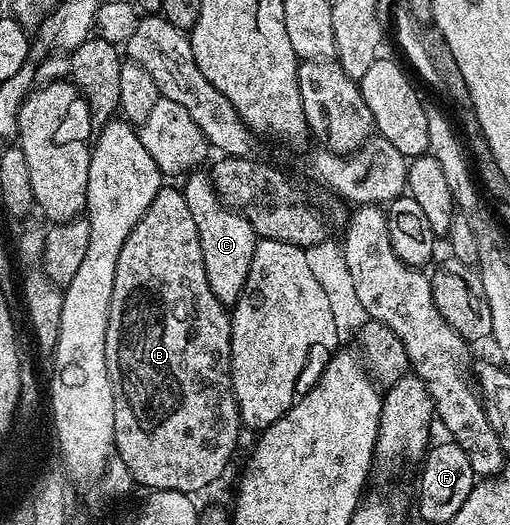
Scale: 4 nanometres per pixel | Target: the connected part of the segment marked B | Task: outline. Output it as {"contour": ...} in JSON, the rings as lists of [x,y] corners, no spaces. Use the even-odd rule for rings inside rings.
{"contour":[[[163,185],[162,191],[156,196],[156,200],[152,200],[152,204],[148,204],[148,208],[144,212],[144,216],[136,224],[136,228],[132,228],[132,232],[128,236],[128,240],[124,240],[124,248],[120,248],[120,260],[116,260],[116,280],[112,284],[112,300],[110,301],[110,315],[108,316],[108,328],[106,329],[106,359],[108,360],[108,372],[110,373],[110,383],[114,386],[114,448],[117,457],[124,463],[130,472],[131,479],[135,483],[138,482],[142,486],[147,486],[147,491],[171,490],[172,492],[180,492],[181,494],[197,495],[197,490],[202,490],[205,486],[210,486],[222,473],[226,470],[226,465],[230,462],[230,453],[234,450],[234,445],[238,442],[238,430],[240,431],[240,419],[238,417],[238,401],[234,395],[234,385],[232,384],[232,376],[230,375],[230,353],[232,352],[232,336],[230,335],[230,319],[231,311],[222,305],[220,300],[216,300],[216,296],[212,292],[212,288],[208,284],[208,272],[204,270],[204,252],[200,244],[200,232],[196,232],[196,220],[192,216],[192,212],[188,212],[188,200],[183,196],[181,189],[176,185]]]}

